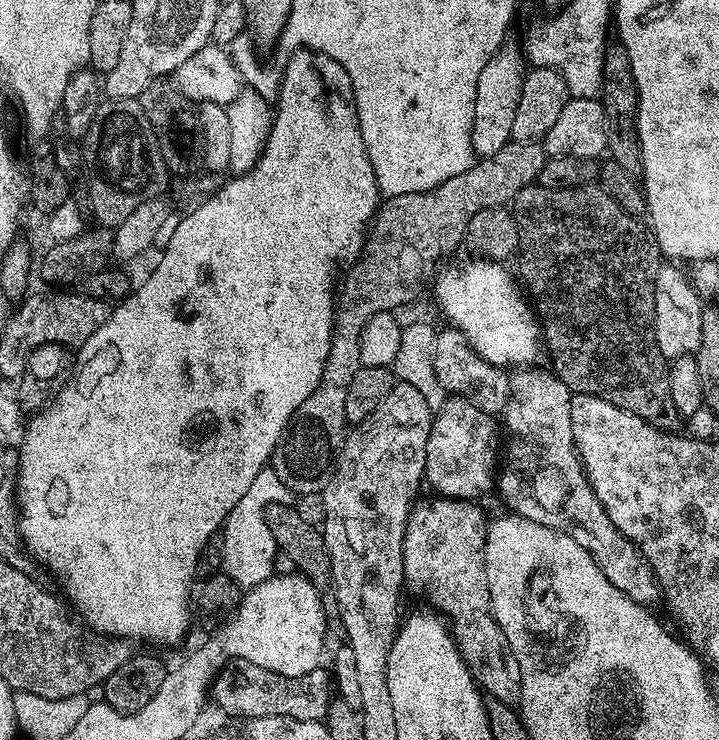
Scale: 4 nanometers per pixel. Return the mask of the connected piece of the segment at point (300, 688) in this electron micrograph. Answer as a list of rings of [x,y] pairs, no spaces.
[[[250,662],[225,663],[216,674],[210,689],[210,700],[224,712],[232,716],[244,716],[257,720],[263,716],[285,716],[295,720],[323,721],[328,715],[328,707],[334,699],[334,680],[324,673],[323,667],[310,670],[305,676],[287,676]]]

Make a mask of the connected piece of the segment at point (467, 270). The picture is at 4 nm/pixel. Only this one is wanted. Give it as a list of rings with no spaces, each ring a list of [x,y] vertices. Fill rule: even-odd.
[[[476,258],[473,261],[473,264],[468,264],[465,268],[448,268],[435,277],[436,300],[440,303],[445,318],[448,319],[447,323],[464,335],[476,355],[486,362],[495,364],[497,369],[516,370],[521,366],[535,365],[539,361],[536,359],[539,358],[540,352],[542,356],[542,328],[538,323],[537,313],[530,307],[517,277],[513,273],[512,277],[504,269],[507,267],[495,260]]]

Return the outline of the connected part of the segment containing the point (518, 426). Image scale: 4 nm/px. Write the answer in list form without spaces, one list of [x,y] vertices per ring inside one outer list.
[[[540,366],[513,371],[511,376],[512,389],[508,392],[508,401],[505,404],[503,401],[502,404],[502,412],[504,408],[502,428],[503,431],[504,428],[508,431],[508,449],[505,452],[503,449],[502,467],[498,472],[498,492],[500,488],[500,496],[508,507],[505,509],[513,516],[521,516],[538,526],[546,526],[550,530],[558,530],[574,538],[574,542],[578,542],[582,550],[592,555],[594,562],[598,562],[602,574],[606,574],[608,581],[618,590],[622,590],[622,594],[645,606],[653,606],[652,604],[656,603],[659,605],[662,593],[660,584],[652,573],[652,567],[648,565],[644,555],[637,550],[636,544],[622,535],[618,526],[614,526],[614,522],[610,522],[610,514],[606,514],[602,502],[598,502],[598,494],[594,494],[588,476],[584,472],[584,464],[576,453],[570,418],[573,393],[568,391],[567,386],[558,379],[555,372],[551,370],[543,372]]]

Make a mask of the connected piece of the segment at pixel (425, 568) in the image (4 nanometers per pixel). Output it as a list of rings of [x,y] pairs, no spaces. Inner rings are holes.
[[[441,496],[435,499],[425,504],[413,504],[408,515],[404,539],[404,583],[409,589],[424,588],[429,602],[435,604],[432,606],[447,618],[457,648],[479,687],[491,699],[517,705],[521,680],[512,669],[506,636],[493,616],[490,602],[485,568],[488,518],[473,501]]]

